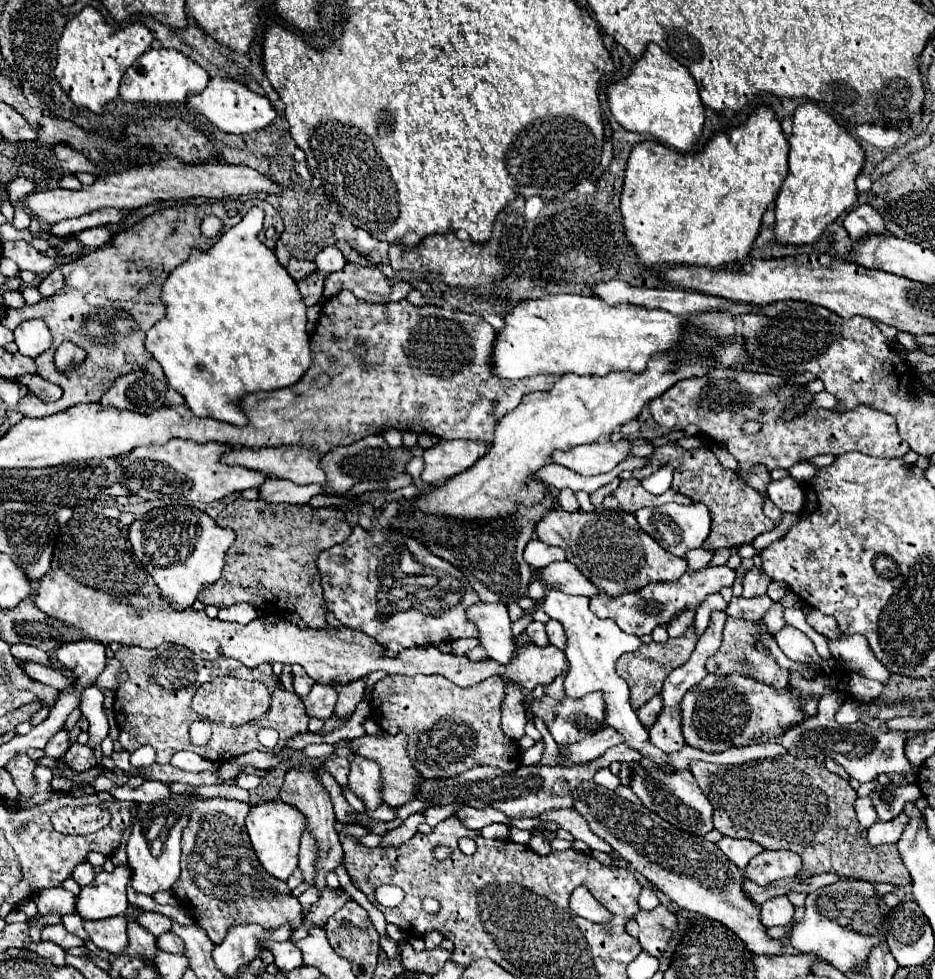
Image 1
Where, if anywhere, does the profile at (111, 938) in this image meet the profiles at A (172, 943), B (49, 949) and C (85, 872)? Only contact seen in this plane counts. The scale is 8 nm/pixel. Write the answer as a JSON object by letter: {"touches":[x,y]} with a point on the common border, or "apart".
{"A":"apart","B":"apart","C":"apart"}

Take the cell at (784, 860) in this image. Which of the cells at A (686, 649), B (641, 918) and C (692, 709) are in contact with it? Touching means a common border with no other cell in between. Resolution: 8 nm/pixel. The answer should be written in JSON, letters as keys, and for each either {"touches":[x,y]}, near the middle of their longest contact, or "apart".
{"A":"apart","B":"apart","C":"apart"}

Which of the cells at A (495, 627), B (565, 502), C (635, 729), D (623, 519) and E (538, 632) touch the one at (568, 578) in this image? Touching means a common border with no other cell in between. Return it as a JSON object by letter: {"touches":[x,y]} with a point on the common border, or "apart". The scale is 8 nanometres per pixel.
{"A":"apart","B":"apart","C":{"touches":[568,593]},"D":{"touches":[583,574]},"E":"apart"}

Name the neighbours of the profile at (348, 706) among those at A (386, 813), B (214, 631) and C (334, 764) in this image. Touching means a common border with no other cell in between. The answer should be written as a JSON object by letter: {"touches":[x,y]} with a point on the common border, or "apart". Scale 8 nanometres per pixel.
{"A":"apart","B":{"touches":[348,681]},"C":"apart"}

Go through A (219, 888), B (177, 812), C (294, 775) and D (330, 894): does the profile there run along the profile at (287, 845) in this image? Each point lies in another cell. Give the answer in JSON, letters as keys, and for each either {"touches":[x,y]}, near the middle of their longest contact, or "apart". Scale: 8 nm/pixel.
{"A":{"touches":[255,852]},"B":"apart","C":{"touches":[298,808]},"D":"apart"}

